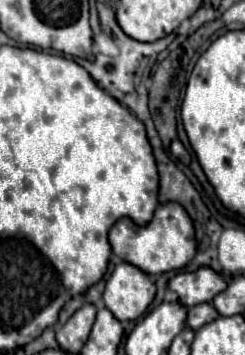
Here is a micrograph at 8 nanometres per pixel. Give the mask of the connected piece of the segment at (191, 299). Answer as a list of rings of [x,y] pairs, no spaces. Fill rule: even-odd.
[[[202,266],[196,272],[178,272],[170,278],[168,288],[174,290],[184,306],[196,306],[202,302],[212,302],[216,294],[226,290],[226,280],[220,272]]]

